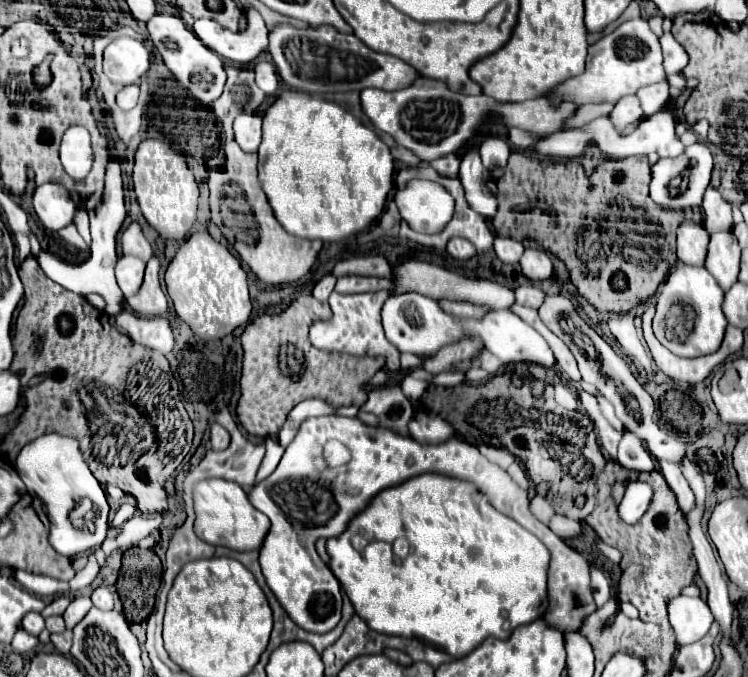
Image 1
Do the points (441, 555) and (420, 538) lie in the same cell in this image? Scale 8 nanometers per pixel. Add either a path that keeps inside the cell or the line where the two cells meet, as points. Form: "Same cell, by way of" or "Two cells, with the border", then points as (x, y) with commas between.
Same cell, by way of (429, 547)

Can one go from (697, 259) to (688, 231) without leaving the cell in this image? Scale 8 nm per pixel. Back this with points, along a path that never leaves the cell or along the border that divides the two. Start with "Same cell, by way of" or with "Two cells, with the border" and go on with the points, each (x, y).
Same cell, by way of (686, 245)

